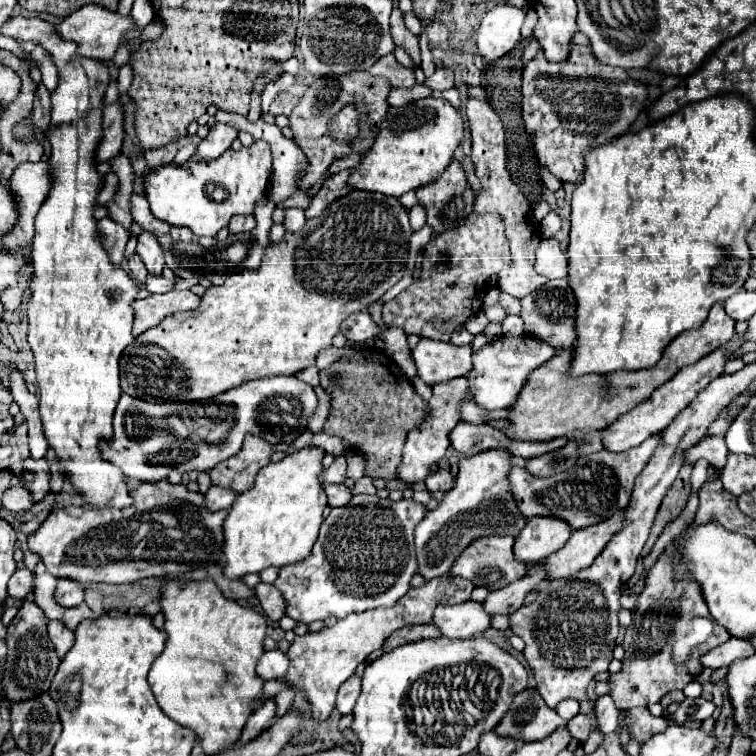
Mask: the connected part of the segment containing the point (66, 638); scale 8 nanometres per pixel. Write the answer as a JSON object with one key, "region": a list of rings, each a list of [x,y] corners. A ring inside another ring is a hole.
{"region":[[[50,620],[48,622],[48,634],[50,634],[50,640],[54,642],[56,646],[56,652],[60,658],[66,656],[66,652],[72,648],[74,644],[74,632],[70,628],[66,628],[60,620]]]}

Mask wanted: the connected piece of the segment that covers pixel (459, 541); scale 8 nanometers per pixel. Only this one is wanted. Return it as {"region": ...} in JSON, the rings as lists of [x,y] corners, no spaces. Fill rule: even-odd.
{"region":[[[502,448],[484,450],[460,462],[454,488],[446,492],[438,508],[428,512],[414,532],[418,572],[426,580],[450,572],[450,566],[456,562],[456,558],[478,538],[488,534],[518,536],[522,532],[526,518],[518,512],[516,498],[510,492],[510,468],[512,454]]]}

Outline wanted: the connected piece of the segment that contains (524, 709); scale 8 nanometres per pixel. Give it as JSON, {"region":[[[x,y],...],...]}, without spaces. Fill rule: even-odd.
{"region":[[[524,690],[516,694],[508,716],[496,726],[500,736],[512,736],[524,742],[534,742],[550,736],[556,728],[566,726],[566,722],[548,708],[536,690]]]}

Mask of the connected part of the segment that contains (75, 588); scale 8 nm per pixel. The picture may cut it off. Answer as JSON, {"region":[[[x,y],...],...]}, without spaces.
{"region":[[[60,578],[56,588],[56,600],[64,606],[78,606],[84,602],[84,588],[78,580]]]}

